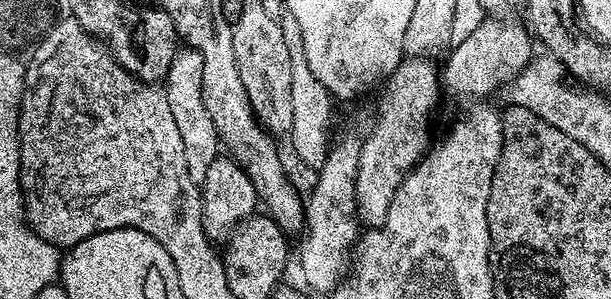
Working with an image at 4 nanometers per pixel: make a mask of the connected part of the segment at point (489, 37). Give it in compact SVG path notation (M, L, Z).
M482 20L467 40L456 43L448 51L449 59L441 74L444 89L446 86L451 93L462 94L465 98L481 98L491 93L500 82L507 81L509 77L510 81L529 65L535 54L530 31L524 25L501 25L505 24L497 20Z

